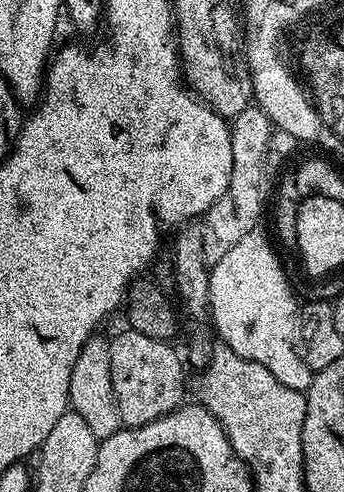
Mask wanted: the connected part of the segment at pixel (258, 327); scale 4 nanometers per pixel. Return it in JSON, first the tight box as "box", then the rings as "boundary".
{"box":[210,228,313,391],"boundary":[[[257,228],[253,232],[249,232],[249,236],[244,236],[235,247],[229,248],[227,255],[221,256],[221,260],[217,260],[210,267],[210,321],[215,322],[216,332],[223,337],[220,338],[222,345],[233,348],[233,352],[237,352],[237,356],[241,356],[245,360],[253,360],[257,364],[269,368],[269,372],[273,372],[273,376],[277,376],[277,380],[281,380],[281,384],[294,390],[306,391],[312,380],[313,372],[295,351],[295,331],[299,325],[301,302],[300,299],[295,299],[295,294],[291,291],[291,282],[287,279],[287,274],[283,271],[283,266],[279,263],[279,258],[275,255],[271,244],[273,245],[272,239],[267,239],[262,234],[262,229]]]}

